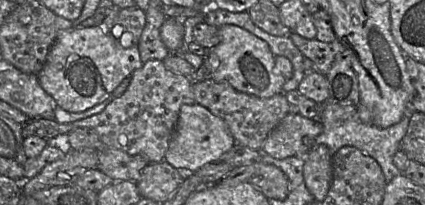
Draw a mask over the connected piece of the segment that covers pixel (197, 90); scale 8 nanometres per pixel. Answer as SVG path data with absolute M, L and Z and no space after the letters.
M211 78L193 82L192 89L196 103L206 107L227 124L235 143L253 150L260 151L270 132L290 113L290 104L284 93L276 94L270 98L259 98L239 92L228 83L216 82Z

